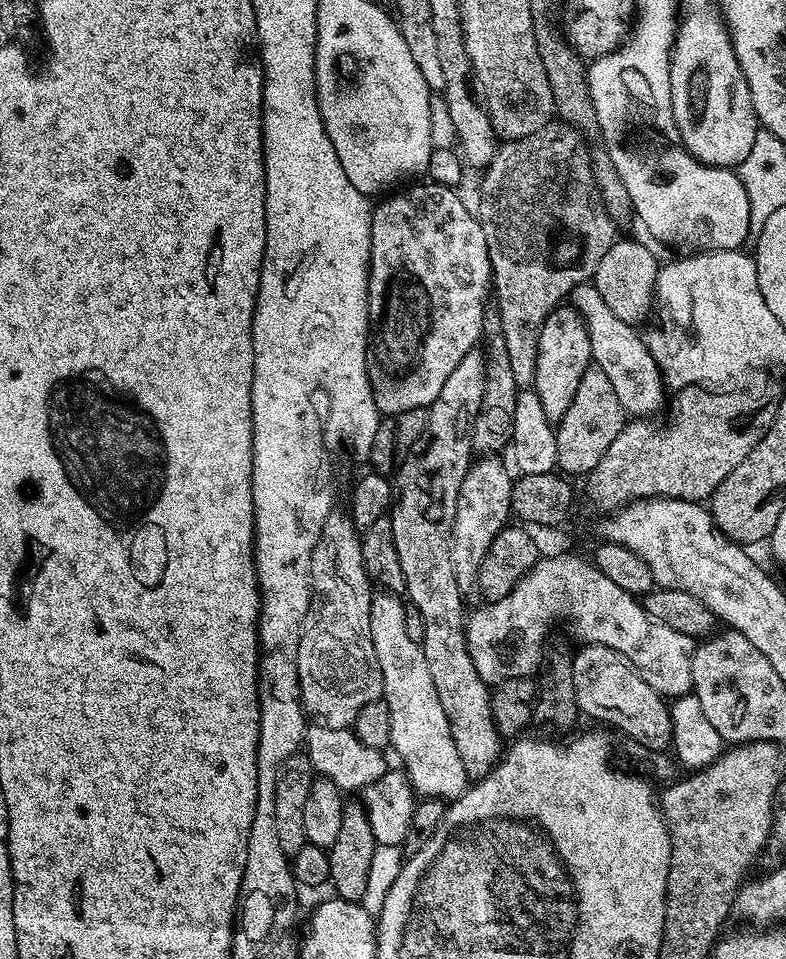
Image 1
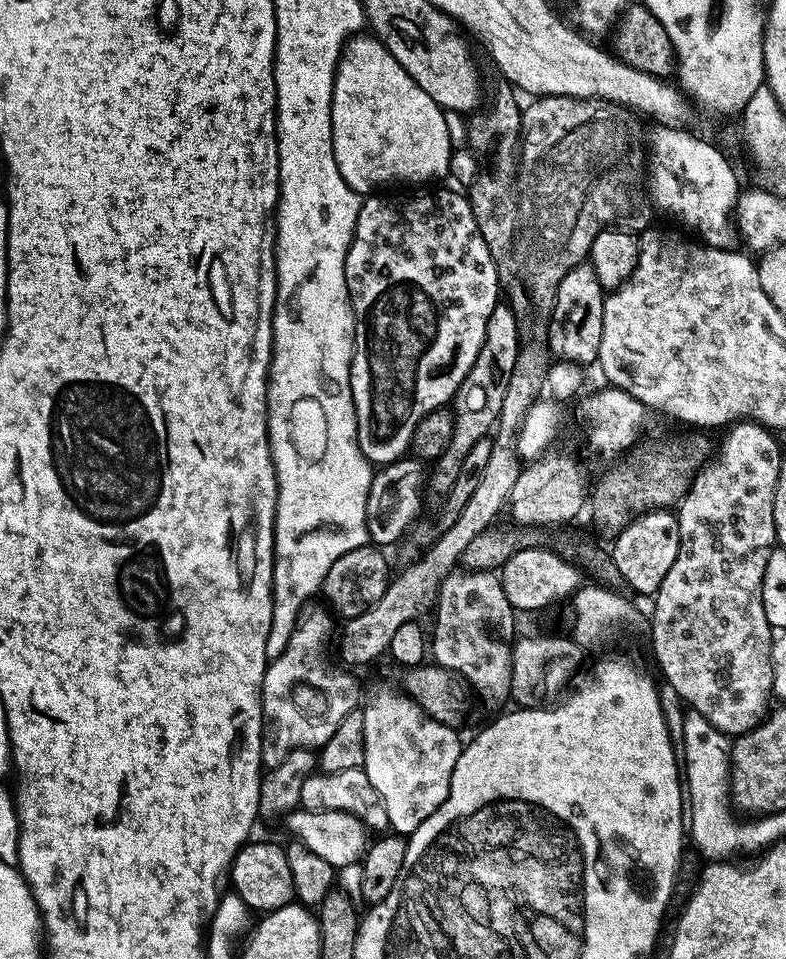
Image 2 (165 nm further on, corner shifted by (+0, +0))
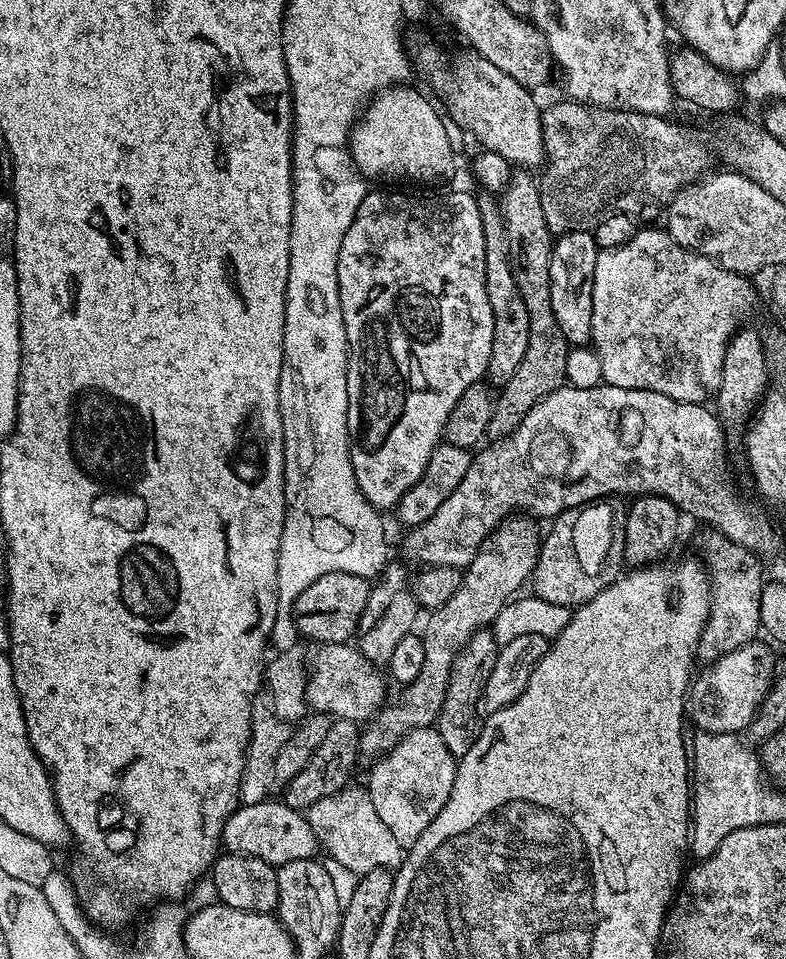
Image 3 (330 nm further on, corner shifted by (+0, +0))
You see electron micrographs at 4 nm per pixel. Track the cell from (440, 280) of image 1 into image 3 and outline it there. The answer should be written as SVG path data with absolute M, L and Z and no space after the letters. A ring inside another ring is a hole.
M369 190L362 198L362 206L358 206L358 214L354 214L354 222L350 222L350 230L346 230L346 238L342 238L342 246L338 250L338 294L348 343L350 462L365 502L377 510L395 509L402 494L406 494L406 490L410 490L410 486L422 478L422 470L426 470L430 454L434 454L437 444L441 443L446 418L450 418L454 402L458 402L460 395L471 384L481 383L485 379L490 362L490 346L494 342L494 314L490 310L490 298L486 298L486 238L482 234L482 214L473 193L444 191L448 190L437 191L440 192L437 196L415 196L412 192Z

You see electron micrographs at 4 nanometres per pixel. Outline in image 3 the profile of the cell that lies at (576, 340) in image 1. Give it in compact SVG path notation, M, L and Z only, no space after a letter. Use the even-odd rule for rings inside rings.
M572 231L553 241L550 262L550 302L562 334L573 347L591 341L593 326L593 280L600 251L591 231Z

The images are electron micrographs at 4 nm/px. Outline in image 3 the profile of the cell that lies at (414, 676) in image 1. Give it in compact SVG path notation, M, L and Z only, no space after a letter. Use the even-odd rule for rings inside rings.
M435 727L416 728L406 733L390 751L375 761L366 787L378 810L378 818L386 822L386 830L398 838L401 846L410 846L434 822L438 810L446 806L454 786L458 760L446 750L442 734Z

